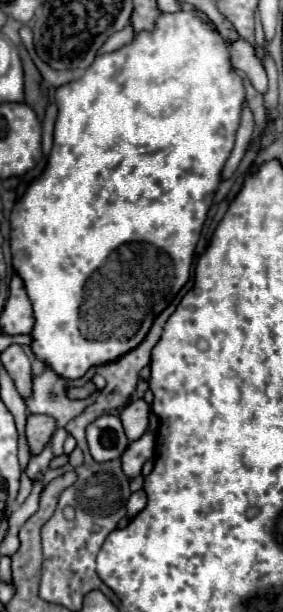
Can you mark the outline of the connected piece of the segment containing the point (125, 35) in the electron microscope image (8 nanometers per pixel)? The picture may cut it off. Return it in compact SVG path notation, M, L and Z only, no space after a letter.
M128 21L128 25L124 29L120 29L120 33L114 33L112 37L108 37L108 41L100 47L100 53L110 53L110 51L116 51L120 49L122 45L128 45L130 41L134 39L134 33L132 33L132 21Z

